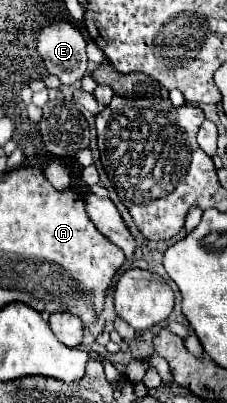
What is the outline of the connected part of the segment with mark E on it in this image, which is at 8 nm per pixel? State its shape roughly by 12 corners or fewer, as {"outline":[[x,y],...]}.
{"outline":[[67,21],[37,33],[37,53],[63,85],[85,75],[85,39]]}

